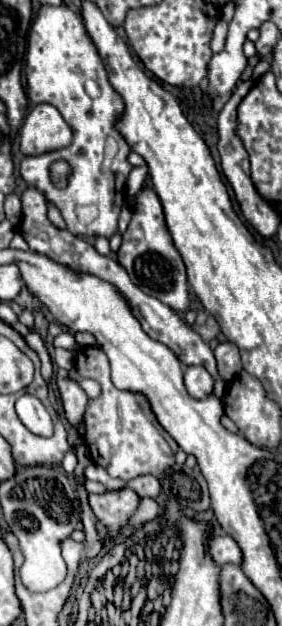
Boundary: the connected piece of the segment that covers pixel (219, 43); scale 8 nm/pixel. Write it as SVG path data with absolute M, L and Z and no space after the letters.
M219 20L217 26L215 26L215 32L213 32L213 40L211 40L211 50L217 54L223 50L225 46L225 38L227 38L227 28L229 24L225 20Z

